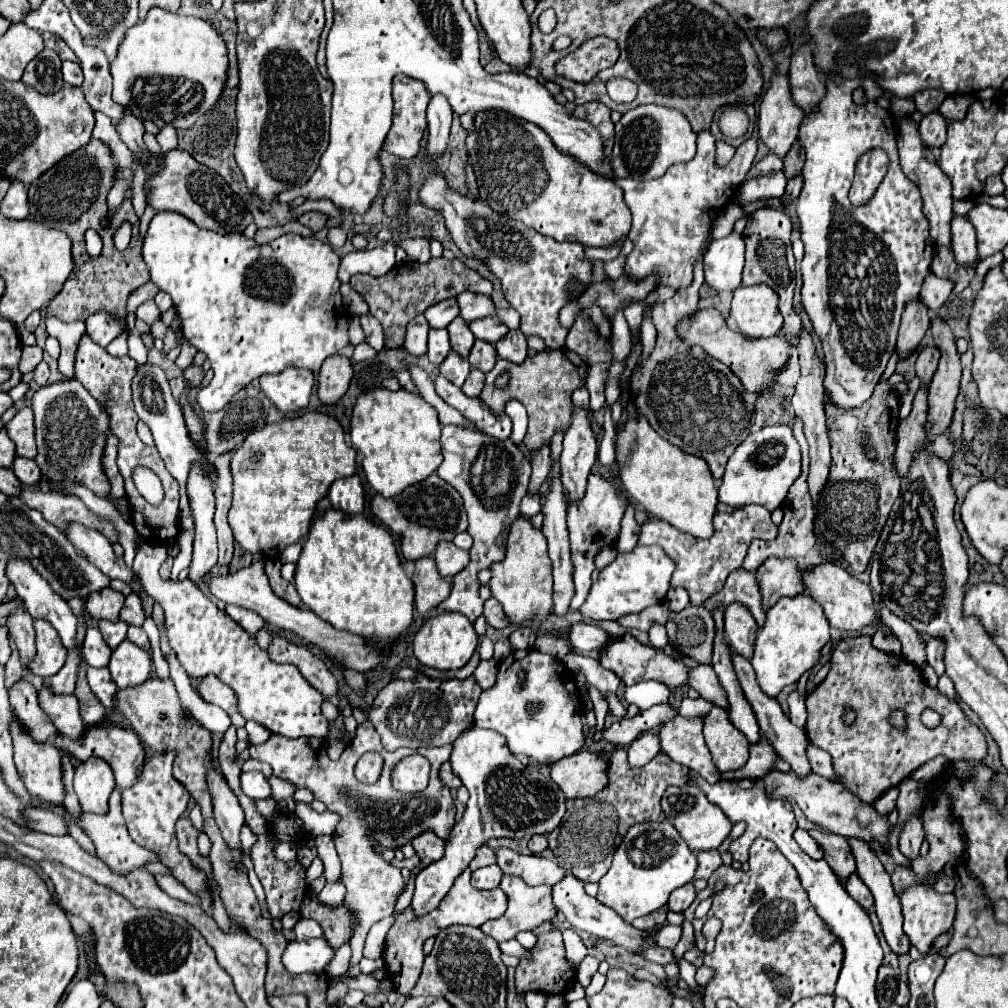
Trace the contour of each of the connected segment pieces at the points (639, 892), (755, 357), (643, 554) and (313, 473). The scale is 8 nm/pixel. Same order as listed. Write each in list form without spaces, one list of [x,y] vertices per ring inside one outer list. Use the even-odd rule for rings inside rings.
[[[647,822],[631,826],[615,852],[609,872],[599,880],[597,900],[613,908],[627,924],[667,904],[669,894],[691,882],[697,870],[697,856],[687,848],[677,830],[665,822]],[[669,852],[669,854],[667,854]],[[657,854],[659,858],[653,858]]]
[[[703,308],[703,310],[697,310],[695,316],[687,316],[685,320],[681,320],[681,324],[677,324],[677,332],[685,344],[701,346],[711,358],[727,364],[731,368],[731,372],[743,382],[743,386],[755,394],[769,388],[775,374],[789,360],[789,344],[785,344],[783,336],[755,340],[755,342],[747,340],[739,332],[731,330],[715,308]]]
[[[635,546],[629,554],[617,554],[617,558],[601,570],[599,580],[591,586],[585,604],[579,608],[583,616],[595,620],[617,620],[623,614],[641,612],[647,606],[663,602],[675,564],[665,556],[659,546]]]
[[[305,412],[297,418],[287,418],[283,422],[267,424],[259,430],[253,430],[231,458],[233,504],[229,508],[229,524],[239,546],[253,554],[267,556],[269,552],[273,552],[275,556],[279,556],[289,544],[295,544],[303,536],[307,536],[313,516],[317,512],[317,502],[327,496],[329,486],[337,478],[347,478],[355,474],[355,456],[355,448],[345,444],[341,424],[327,414]]]

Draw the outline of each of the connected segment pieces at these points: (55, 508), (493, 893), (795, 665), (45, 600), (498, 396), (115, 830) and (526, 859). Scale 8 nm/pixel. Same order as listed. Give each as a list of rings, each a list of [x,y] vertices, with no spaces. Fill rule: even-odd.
[[[23,488],[19,500],[29,508],[39,510],[45,516],[45,520],[55,524],[59,530],[65,530],[65,524],[69,522],[79,522],[105,534],[109,542],[117,542],[115,528],[97,514],[93,514],[77,496],[71,494],[63,496],[59,492],[41,492],[41,490],[31,492],[29,488]]]
[[[465,868],[461,872],[461,876],[457,876],[453,888],[447,892],[447,896],[441,900],[439,908],[435,908],[429,914],[417,916],[411,908],[405,908],[403,912],[399,912],[395,916],[395,922],[391,926],[391,930],[387,932],[385,938],[385,950],[383,950],[383,960],[385,960],[385,968],[387,968],[387,976],[393,982],[395,990],[401,996],[407,996],[407,992],[415,986],[421,968],[423,968],[423,942],[429,936],[437,936],[437,932],[441,932],[443,928],[451,926],[451,924],[467,924],[467,926],[481,926],[483,922],[491,920],[491,918],[499,918],[505,908],[507,908],[507,896],[495,888],[495,890],[475,890],[471,884],[471,870]]]
[[[807,594],[781,598],[765,614],[765,624],[757,630],[755,650],[751,656],[757,682],[763,692],[777,696],[785,686],[799,680],[805,670],[811,670],[819,660],[819,650],[829,642],[829,624],[817,602]]]
[[[13,558],[7,564],[7,576],[9,576],[11,584],[17,590],[17,596],[25,602],[25,610],[31,614],[31,618],[33,620],[47,620],[59,632],[59,638],[61,638],[63,646],[69,652],[77,650],[77,616],[71,612],[69,604],[61,596],[57,596],[51,590],[51,586],[33,570],[33,566],[29,564],[29,560],[25,560],[25,558]]]
[[[569,348],[563,350],[543,350],[533,358],[527,358],[523,364],[511,364],[509,360],[497,360],[495,368],[491,372],[487,372],[487,380],[485,380],[485,388],[481,392],[481,400],[497,414],[505,412],[505,404],[509,400],[519,400],[529,414],[529,430],[527,436],[523,440],[525,448],[529,452],[541,450],[543,446],[547,446],[553,438],[555,432],[567,432],[567,428],[571,426],[573,420],[573,404],[571,404],[571,394],[573,390],[585,386],[589,376],[589,364],[585,364],[585,360],[581,360],[581,356],[577,356],[575,352],[569,352]],[[501,372],[509,372],[511,374],[511,382],[505,390],[495,388],[495,378]]]
[[[113,790],[111,798],[109,798],[109,810],[107,814],[89,814],[89,812],[81,812],[77,818],[75,818],[77,826],[83,828],[83,832],[93,840],[95,844],[95,850],[97,850],[97,856],[101,860],[105,860],[105,864],[109,866],[111,872],[115,874],[129,874],[129,870],[135,870],[135,868],[143,868],[147,862],[159,862],[159,856],[155,852],[151,852],[149,848],[141,848],[139,844],[135,844],[125,828],[125,820],[123,820],[123,814],[121,814],[121,790]]]
[[[499,848],[495,850],[495,856],[503,874],[519,876],[529,886],[539,886],[539,884],[553,886],[557,880],[561,880],[561,876],[565,876],[565,870],[557,862],[551,862],[537,854],[525,856],[509,848]]]

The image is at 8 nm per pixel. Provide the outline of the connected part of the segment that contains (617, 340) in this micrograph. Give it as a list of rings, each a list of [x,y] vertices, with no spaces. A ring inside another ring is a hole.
[[[617,312],[613,316],[613,360],[621,360],[631,350],[631,336],[629,336],[629,324],[623,316],[623,312]]]

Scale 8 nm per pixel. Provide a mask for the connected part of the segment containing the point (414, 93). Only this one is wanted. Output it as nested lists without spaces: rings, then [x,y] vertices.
[[[397,74],[393,78],[393,100],[395,100],[395,110],[393,110],[393,126],[385,138],[383,150],[387,150],[389,154],[395,156],[403,156],[403,158],[415,158],[421,154],[421,146],[419,140],[423,136],[423,130],[427,126],[425,120],[425,108],[431,100],[427,88],[423,88],[421,82],[417,80],[409,80],[409,76],[401,76]]]

